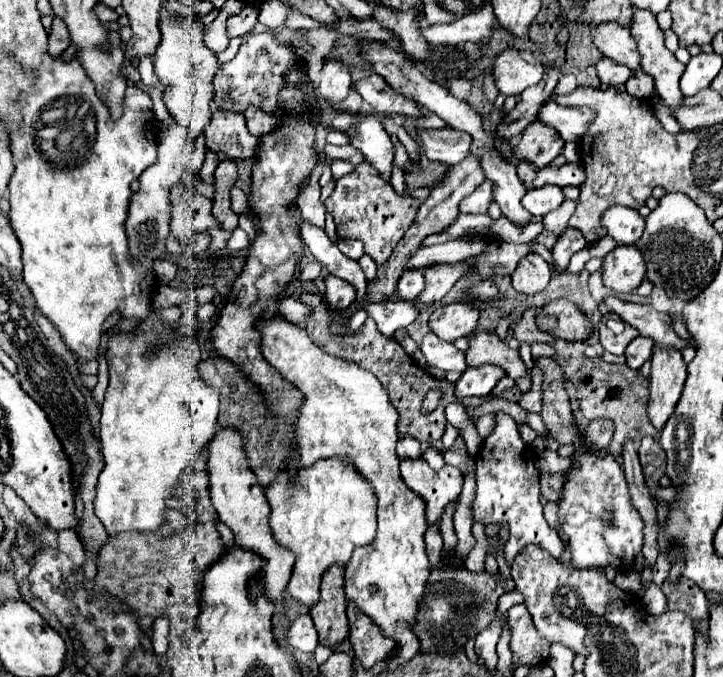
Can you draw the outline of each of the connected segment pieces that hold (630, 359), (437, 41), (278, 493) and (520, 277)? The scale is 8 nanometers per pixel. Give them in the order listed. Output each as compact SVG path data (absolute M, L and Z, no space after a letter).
M644 336L634 338L634 340L628 344L628 348L626 348L626 364L628 364L632 370L640 370L640 366L642 366L646 360L650 360L652 348L654 348L652 340L648 340L648 338L644 338Z
M484 2L482 8L474 11L474 14L464 16L462 20L456 20L452 24L434 24L428 28L422 28L422 36L430 46L442 46L442 44L488 44L490 32L494 27L494 12L490 2Z
M340 458L318 460L312 466L298 464L296 476L290 476L288 470L284 468L276 476L276 480L264 490L264 494L272 508L270 526L272 526L274 538L296 554L294 572L292 572L286 592L292 598L296 598L300 604L312 606L320 596L320 578L324 570L334 562L348 564L354 548L372 544L372 540L376 538L376 494L372 486L356 472L356 468L350 462L340 460Z
M528 254L520 260L516 272L512 274L512 286L522 294L538 294L548 286L550 278L550 264L540 254Z

